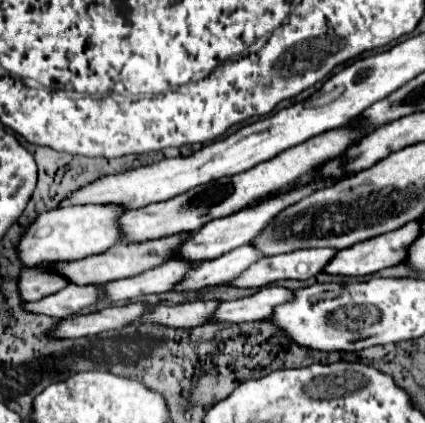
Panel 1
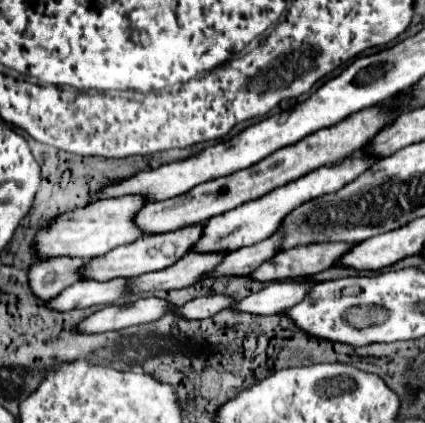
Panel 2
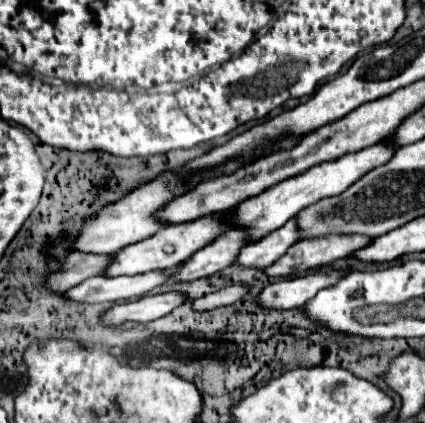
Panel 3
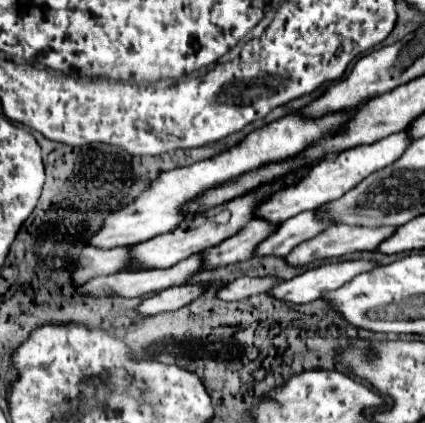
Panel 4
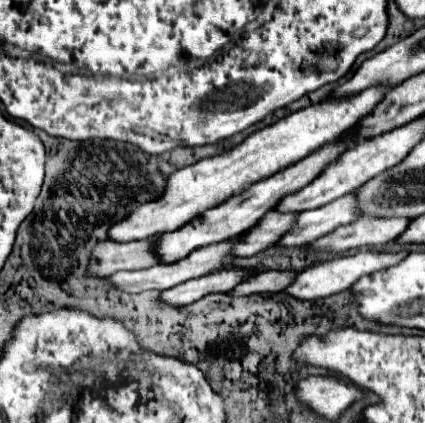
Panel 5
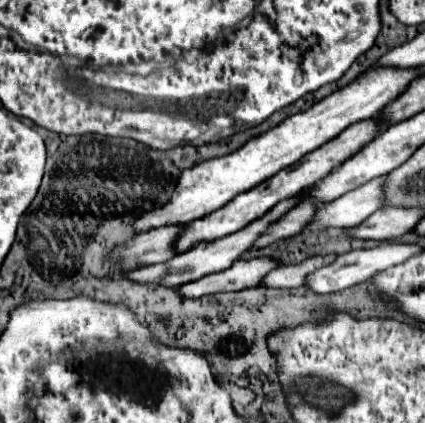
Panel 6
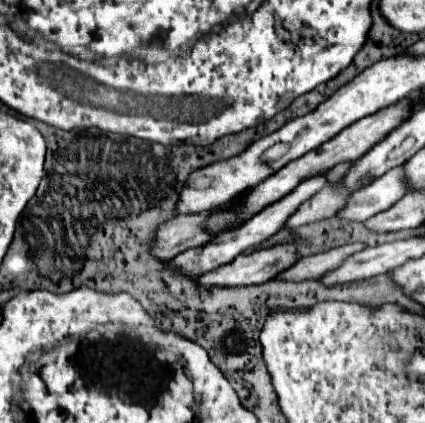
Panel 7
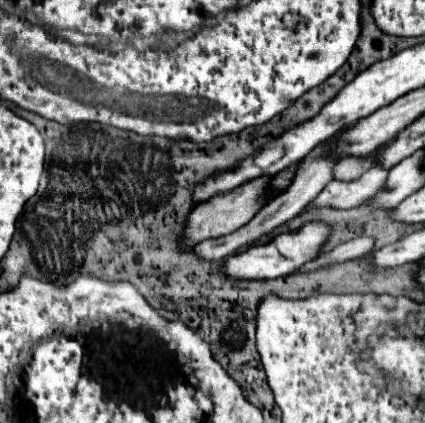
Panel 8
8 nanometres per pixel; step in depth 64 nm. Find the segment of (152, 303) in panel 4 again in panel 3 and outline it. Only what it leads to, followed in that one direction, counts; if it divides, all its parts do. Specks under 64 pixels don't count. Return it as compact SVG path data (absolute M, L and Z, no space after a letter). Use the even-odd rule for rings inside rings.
M180 292L144 296L128 304L114 304L100 316L100 322L104 326L120 326L124 322L152 322L156 318L170 314L182 302L184 296Z

